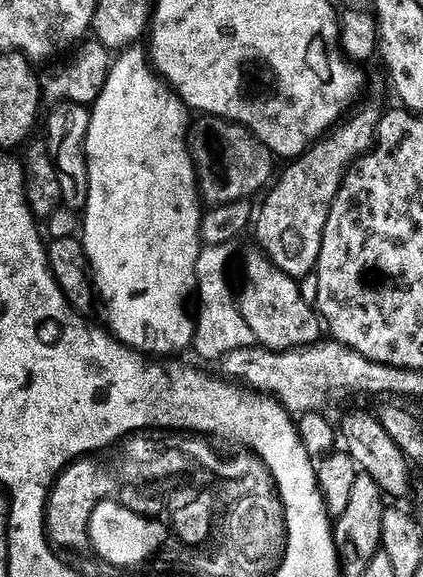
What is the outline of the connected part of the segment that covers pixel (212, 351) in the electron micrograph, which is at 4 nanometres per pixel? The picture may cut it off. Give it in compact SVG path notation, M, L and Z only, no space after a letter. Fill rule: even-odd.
M232 243L203 246L197 256L195 265L194 293L199 298L199 311L194 311L195 332L192 349L203 358L215 361L231 351L254 345L254 336L245 316L241 316L236 291L231 290L231 282L227 279L227 265L231 262Z

